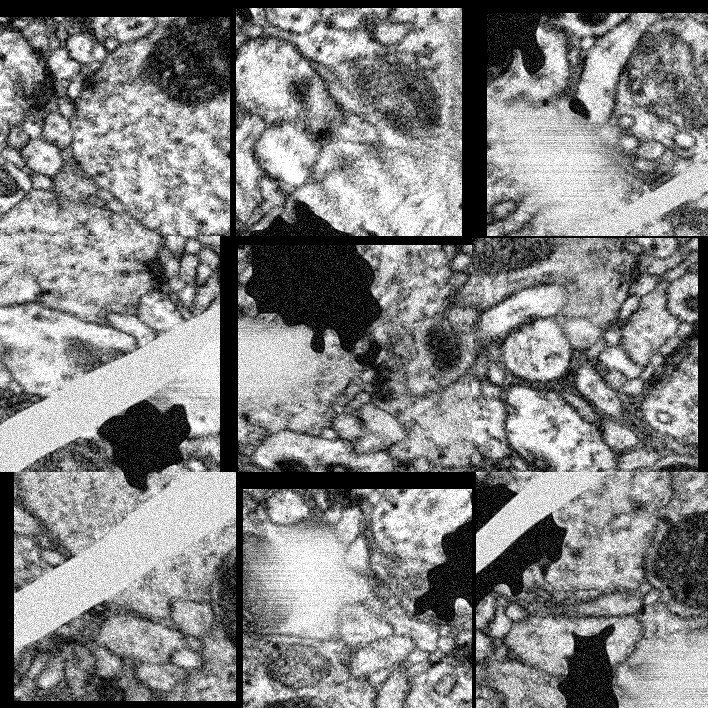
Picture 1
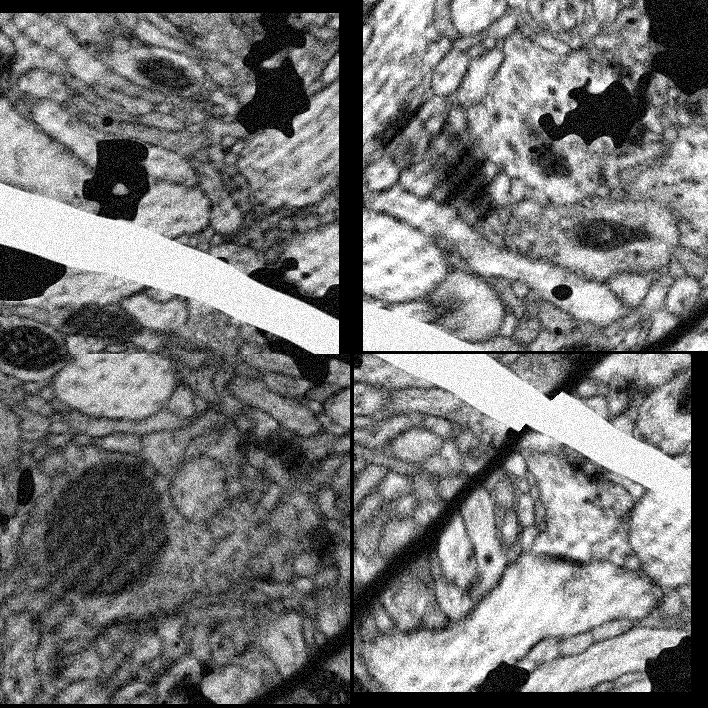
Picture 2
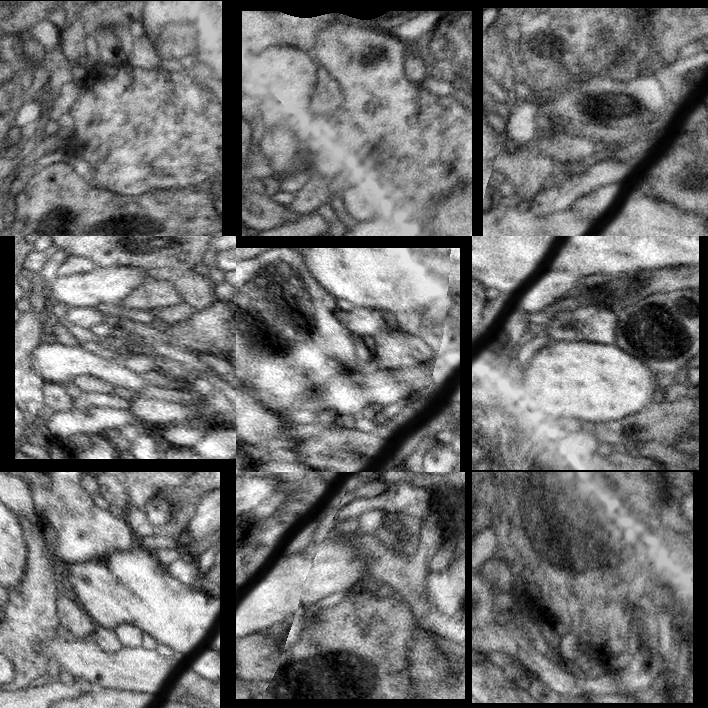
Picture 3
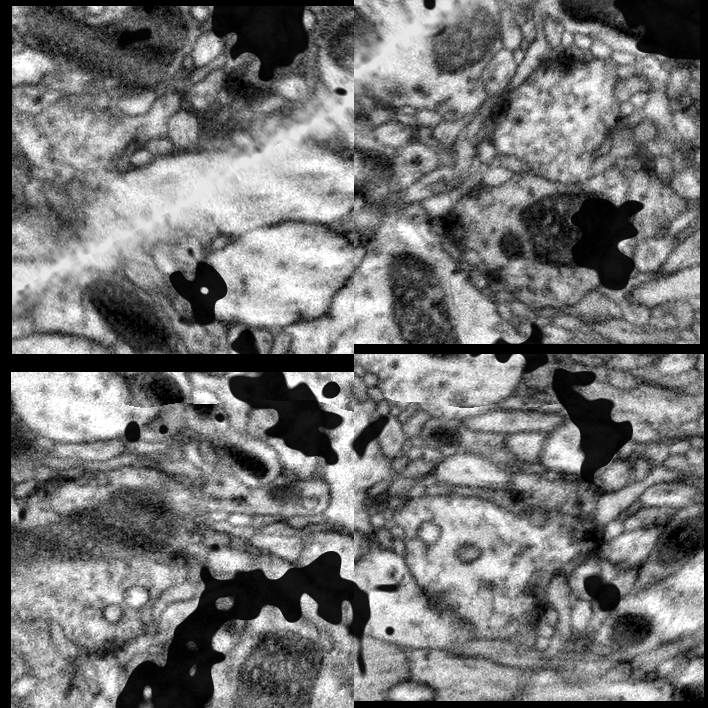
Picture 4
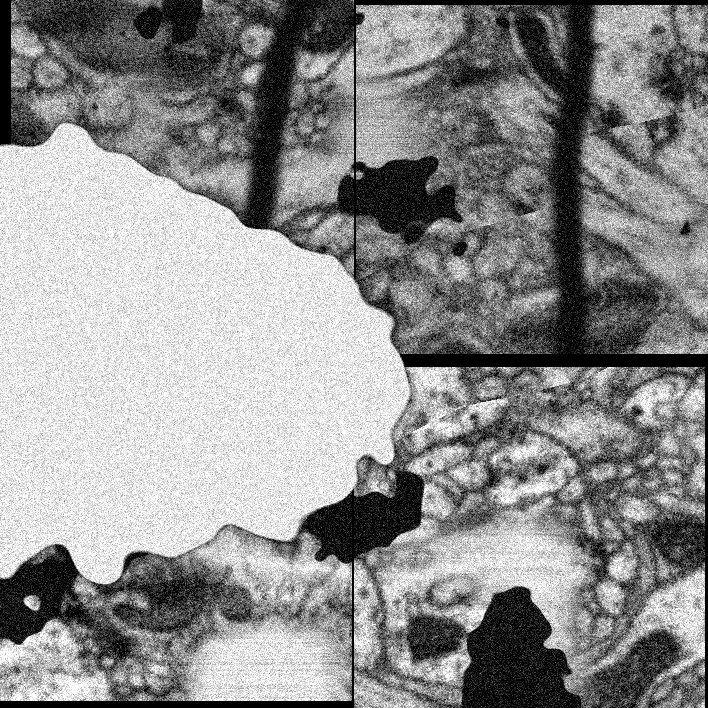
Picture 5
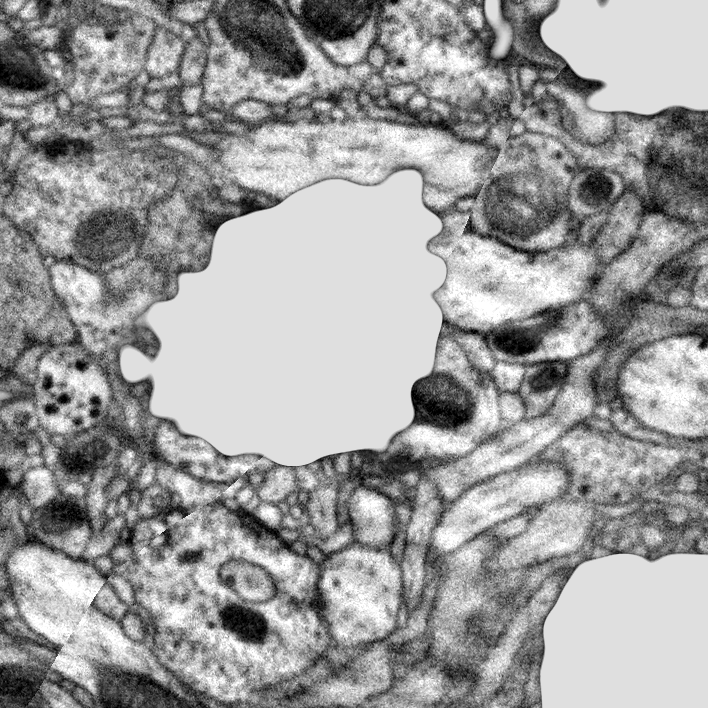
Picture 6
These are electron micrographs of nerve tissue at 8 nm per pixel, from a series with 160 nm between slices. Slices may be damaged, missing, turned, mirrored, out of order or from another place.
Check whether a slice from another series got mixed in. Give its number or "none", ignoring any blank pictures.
1

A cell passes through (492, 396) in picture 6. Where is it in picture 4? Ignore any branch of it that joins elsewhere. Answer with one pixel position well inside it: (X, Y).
(320, 381)

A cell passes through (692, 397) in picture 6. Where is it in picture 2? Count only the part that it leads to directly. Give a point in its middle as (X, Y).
(118, 379)

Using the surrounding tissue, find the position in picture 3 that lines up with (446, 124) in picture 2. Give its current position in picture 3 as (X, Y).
(305, 160)

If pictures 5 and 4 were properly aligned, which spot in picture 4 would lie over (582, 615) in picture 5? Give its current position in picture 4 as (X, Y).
(565, 594)

